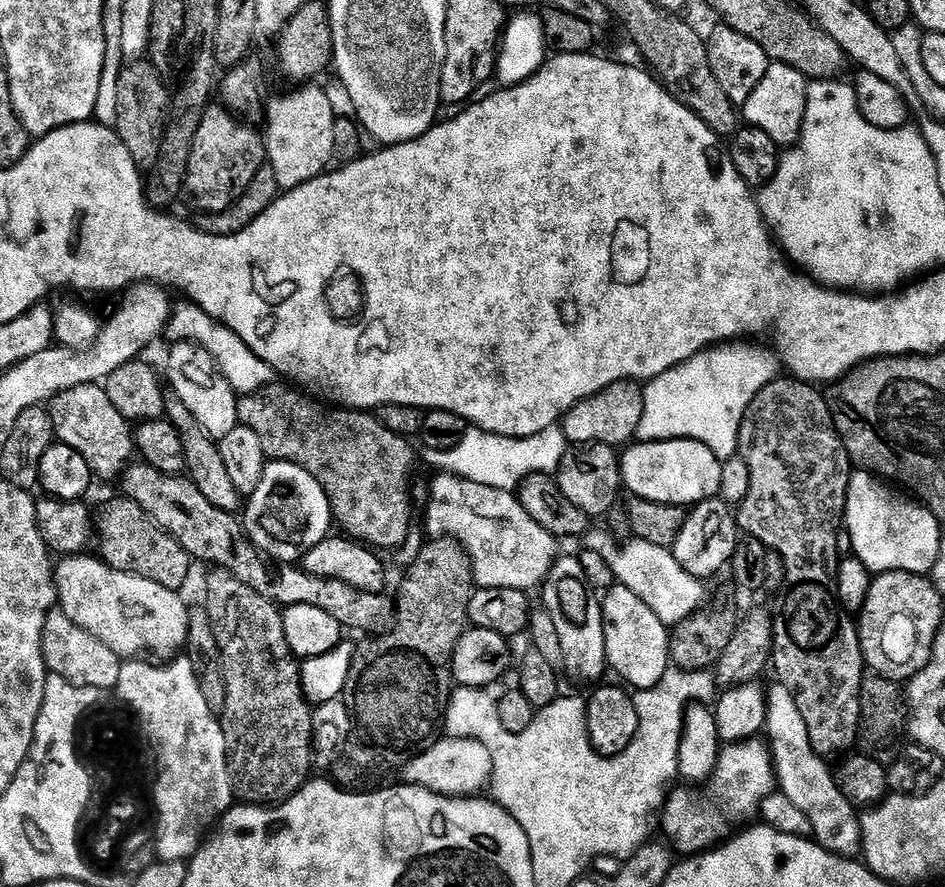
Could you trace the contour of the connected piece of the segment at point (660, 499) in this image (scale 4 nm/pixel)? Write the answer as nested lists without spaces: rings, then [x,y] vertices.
[[[697,440],[641,441],[624,451],[621,481],[631,495],[654,503],[690,508],[720,491],[723,463],[708,446]]]

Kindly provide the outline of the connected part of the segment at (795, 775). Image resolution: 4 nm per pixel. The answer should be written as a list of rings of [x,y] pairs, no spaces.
[[[776,686],[773,692],[771,690],[767,693],[766,740],[770,745],[779,791],[790,798],[790,802],[794,802],[794,806],[798,806],[802,814],[806,814],[816,843],[835,856],[859,857],[862,845],[857,809],[840,793],[833,769],[828,769],[824,765],[827,763],[811,749],[810,738],[807,737],[798,706],[786,687]]]

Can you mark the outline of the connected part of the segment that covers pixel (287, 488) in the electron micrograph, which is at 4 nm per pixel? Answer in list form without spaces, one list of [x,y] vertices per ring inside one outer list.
[[[285,460],[269,463],[265,467],[261,481],[258,482],[258,486],[252,494],[247,497],[246,502],[248,502],[248,509],[244,512],[244,520],[242,516],[242,528],[249,541],[265,557],[273,556],[276,560],[284,560],[280,562],[288,566],[303,561],[304,555],[314,546],[318,546],[318,542],[327,538],[334,528],[332,507],[322,486],[302,466]]]

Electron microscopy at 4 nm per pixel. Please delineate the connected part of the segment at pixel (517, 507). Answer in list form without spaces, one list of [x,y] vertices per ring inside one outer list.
[[[440,474],[437,477],[428,492],[428,524],[436,534],[443,534],[462,545],[472,562],[473,581],[481,588],[539,589],[556,565],[557,537],[542,530],[542,526],[538,526],[538,522],[534,522],[534,518],[526,514],[518,496],[509,489],[482,486],[478,482],[470,482],[466,478],[451,474]]]

